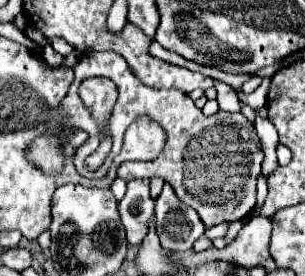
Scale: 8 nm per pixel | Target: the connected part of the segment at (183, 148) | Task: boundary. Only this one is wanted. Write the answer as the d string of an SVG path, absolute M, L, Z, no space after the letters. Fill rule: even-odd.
M100 51L92 55L80 55L76 67L74 67L74 81L68 89L68 95L64 97L60 109L64 109L68 115L78 115L76 123L88 131L90 139L76 149L74 153L74 167L76 171L86 179L100 179L104 177L114 157L120 153L123 144L124 133L132 121L138 117L150 117L154 123L158 123L166 133L166 143L162 153L154 161L126 161L118 167L118 177L124 181L140 179L140 177L162 177L168 181L178 199L200 215L204 227L214 227L224 221L242 221L256 205L256 177L260 173L262 163L262 149L258 135L254 127L246 121L242 113L226 113L218 111L212 117L204 117L202 111L194 105L194 101L184 95L182 91L162 91L148 87L136 79L136 75L130 71L124 57L120 57L114 51ZM88 77L108 77L118 87L118 99L112 109L110 121L106 129L96 129L96 121L90 115L90 109L82 103L78 95L78 87ZM102 133L108 133L112 137L112 149L106 159L106 163L90 173L84 167L84 159L94 153L102 141Z

